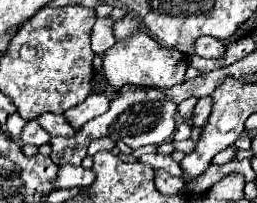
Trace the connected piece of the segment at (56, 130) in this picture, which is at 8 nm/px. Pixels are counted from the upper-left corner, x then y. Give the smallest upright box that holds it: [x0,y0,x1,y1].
[36,112,76,136]

